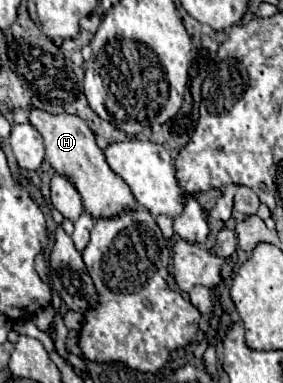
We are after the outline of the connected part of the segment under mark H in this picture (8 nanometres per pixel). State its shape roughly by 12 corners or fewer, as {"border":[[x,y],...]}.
{"border":[[36,107],[52,169],[70,177],[92,217],[136,207],[76,115]]}

